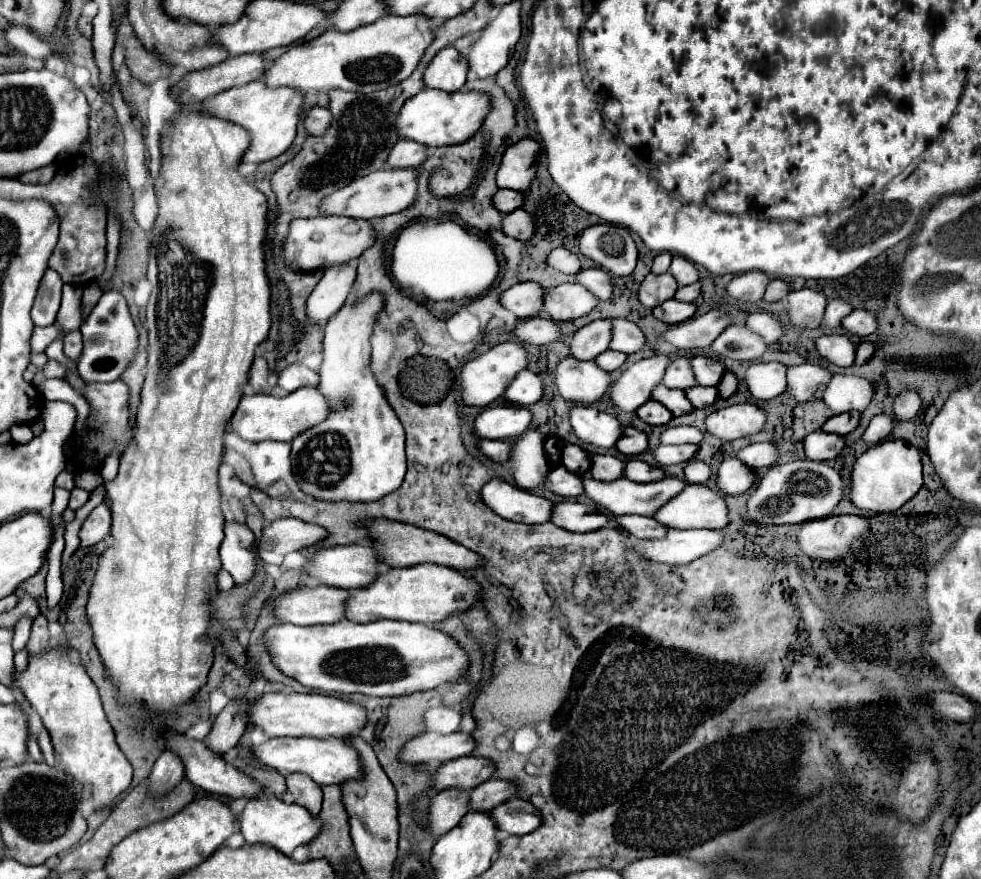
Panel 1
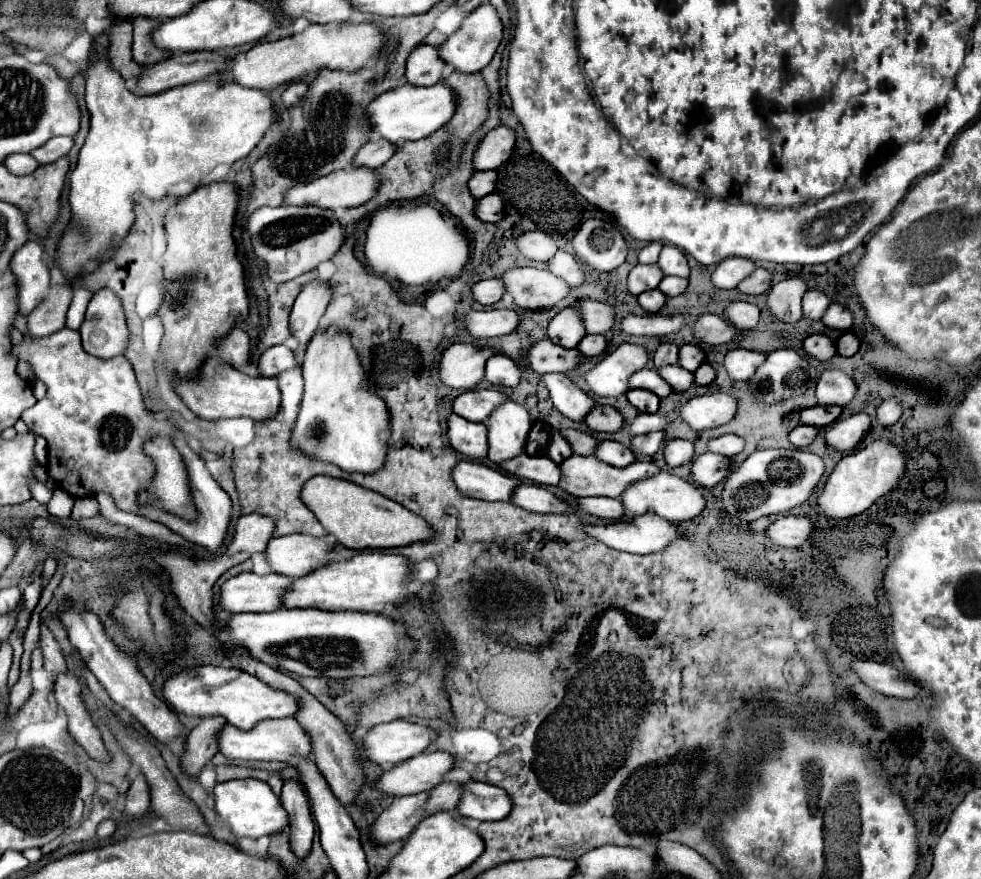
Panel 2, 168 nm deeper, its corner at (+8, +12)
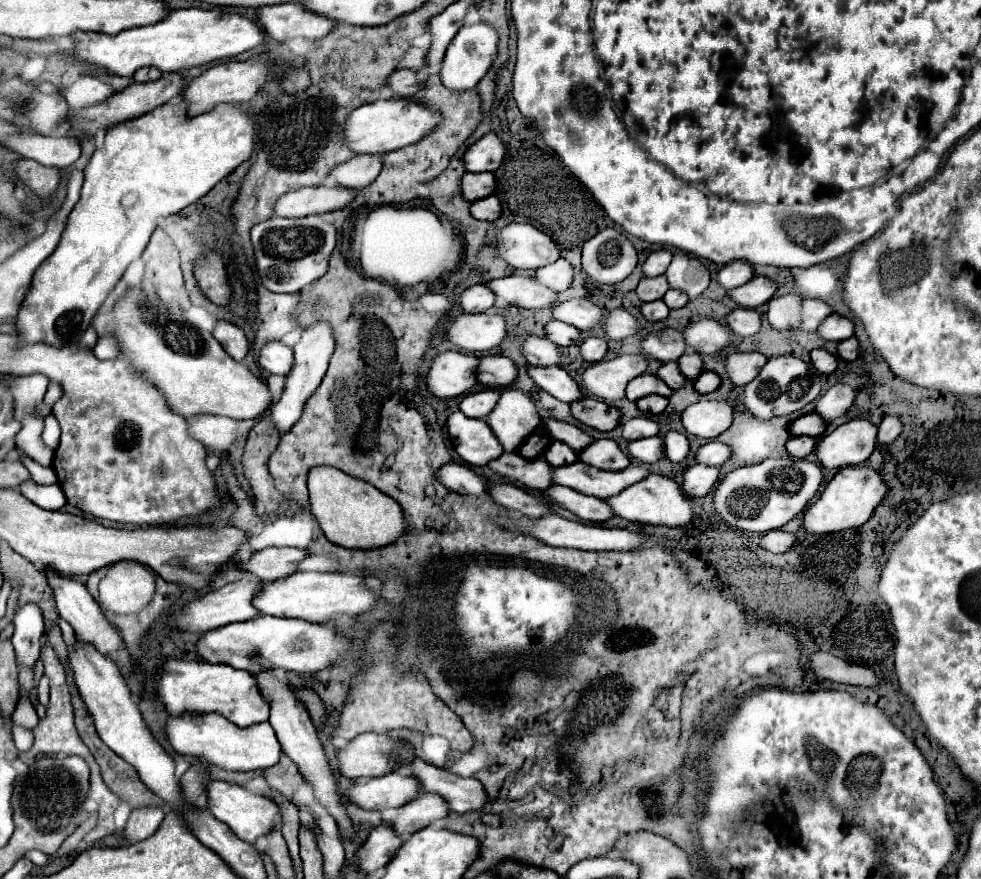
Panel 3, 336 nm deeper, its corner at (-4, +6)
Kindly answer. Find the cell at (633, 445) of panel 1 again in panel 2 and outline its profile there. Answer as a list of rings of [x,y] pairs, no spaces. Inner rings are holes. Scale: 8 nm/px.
[[[596,407],[592,413],[586,417],[586,425],[594,431],[604,431],[604,433],[616,433],[624,427],[624,417],[612,409],[612,407]]]

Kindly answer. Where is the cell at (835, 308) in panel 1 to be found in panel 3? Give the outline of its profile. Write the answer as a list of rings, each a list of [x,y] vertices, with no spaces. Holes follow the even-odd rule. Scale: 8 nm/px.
[[[804,299],[802,301],[800,329],[802,331],[814,331],[830,313],[832,313],[832,309],[824,301],[820,301],[820,299]]]

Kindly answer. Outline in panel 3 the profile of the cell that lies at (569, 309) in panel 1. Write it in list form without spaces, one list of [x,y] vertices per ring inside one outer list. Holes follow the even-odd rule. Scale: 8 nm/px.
[[[510,275],[502,279],[492,279],[486,287],[496,295],[498,305],[514,305],[524,309],[550,307],[556,301],[556,293],[548,287],[540,287],[536,279],[526,275]]]

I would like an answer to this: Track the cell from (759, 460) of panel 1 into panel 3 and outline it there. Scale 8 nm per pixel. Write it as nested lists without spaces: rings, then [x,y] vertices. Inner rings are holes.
[[[710,441],[696,451],[696,461],[704,463],[704,465],[720,467],[728,459],[728,455],[730,455],[730,451],[728,451],[728,447],[724,447],[724,443]]]

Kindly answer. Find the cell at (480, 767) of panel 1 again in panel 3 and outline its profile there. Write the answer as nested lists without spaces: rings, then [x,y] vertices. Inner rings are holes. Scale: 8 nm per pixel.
[[[392,771],[382,777],[358,781],[344,793],[348,801],[360,809],[384,811],[388,807],[402,807],[404,803],[414,799],[420,793],[420,783],[408,773]]]

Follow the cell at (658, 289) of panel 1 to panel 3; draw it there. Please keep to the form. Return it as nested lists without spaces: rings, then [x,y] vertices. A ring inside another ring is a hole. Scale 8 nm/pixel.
[[[658,275],[658,277],[644,277],[644,279],[640,279],[636,293],[638,293],[640,301],[648,303],[648,301],[662,299],[668,289],[670,287],[668,287],[668,281],[666,281],[666,275]]]

